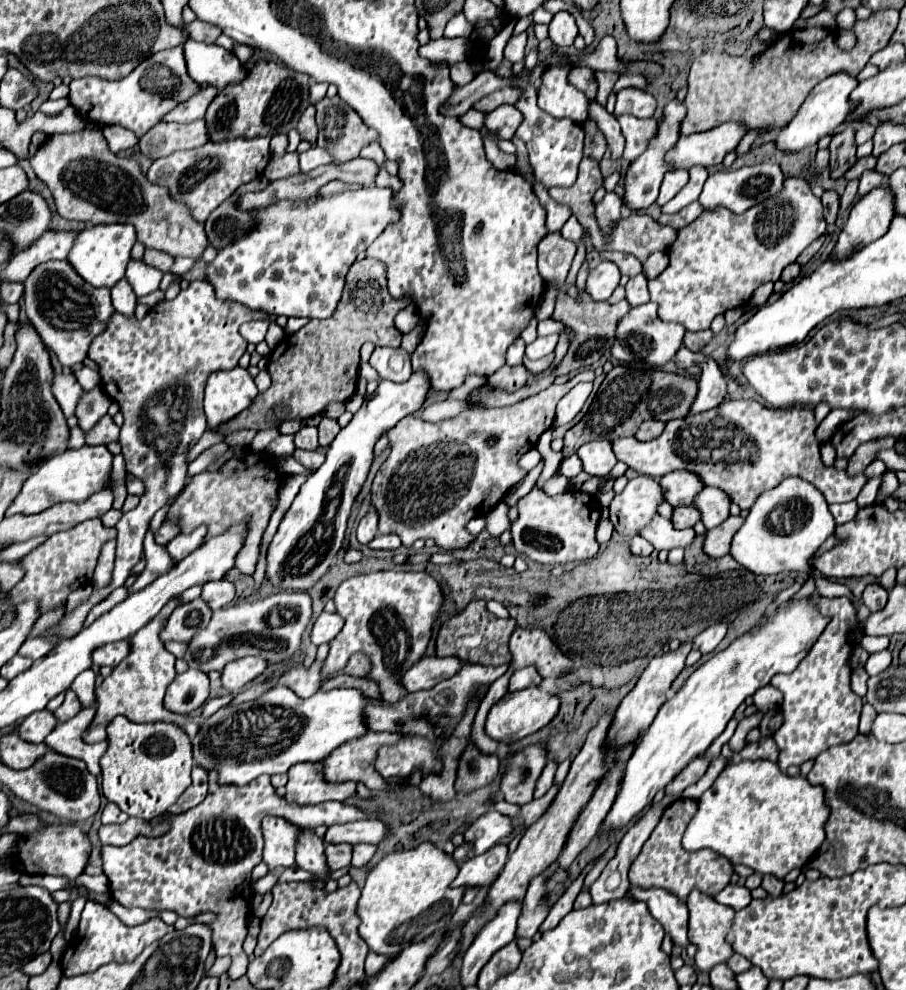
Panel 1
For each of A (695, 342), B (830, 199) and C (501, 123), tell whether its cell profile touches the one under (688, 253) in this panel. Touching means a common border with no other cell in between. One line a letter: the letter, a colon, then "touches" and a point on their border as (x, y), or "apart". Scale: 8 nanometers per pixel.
A: touches (698, 330)
B: touches (823, 211)
C: apart

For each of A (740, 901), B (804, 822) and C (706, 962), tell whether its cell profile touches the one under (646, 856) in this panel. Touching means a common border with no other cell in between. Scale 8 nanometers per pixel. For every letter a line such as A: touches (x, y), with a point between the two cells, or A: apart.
A: touches (721, 889)
B: touches (705, 847)
C: touches (698, 891)

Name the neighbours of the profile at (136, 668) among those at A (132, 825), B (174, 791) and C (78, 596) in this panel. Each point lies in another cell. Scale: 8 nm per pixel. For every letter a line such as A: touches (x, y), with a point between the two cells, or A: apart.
A: apart
B: touches (134, 720)
C: apart

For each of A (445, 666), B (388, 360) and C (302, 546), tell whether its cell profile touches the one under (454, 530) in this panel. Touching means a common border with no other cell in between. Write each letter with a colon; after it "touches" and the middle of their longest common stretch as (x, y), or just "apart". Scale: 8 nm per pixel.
A: apart
B: apart
C: touches (400, 420)

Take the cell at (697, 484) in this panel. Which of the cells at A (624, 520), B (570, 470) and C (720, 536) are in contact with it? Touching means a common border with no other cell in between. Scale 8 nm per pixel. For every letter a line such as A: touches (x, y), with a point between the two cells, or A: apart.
A: touches (662, 487)
B: apart
C: apart

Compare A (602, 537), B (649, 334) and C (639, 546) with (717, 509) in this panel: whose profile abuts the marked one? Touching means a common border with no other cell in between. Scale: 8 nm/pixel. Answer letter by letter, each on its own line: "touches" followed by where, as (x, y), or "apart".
A: apart
B: apart
C: apart

